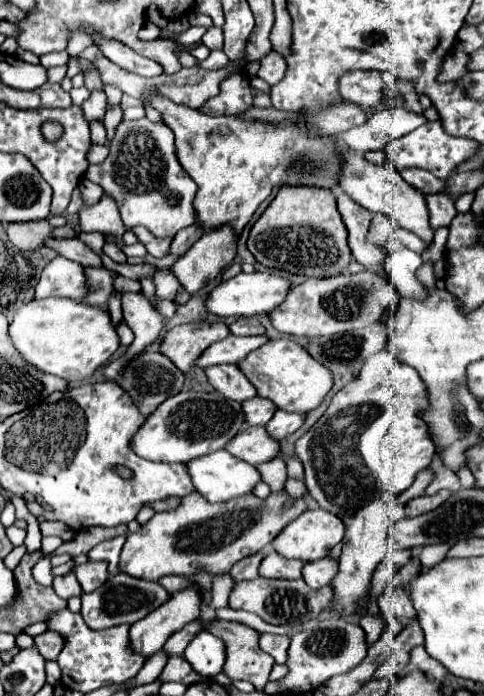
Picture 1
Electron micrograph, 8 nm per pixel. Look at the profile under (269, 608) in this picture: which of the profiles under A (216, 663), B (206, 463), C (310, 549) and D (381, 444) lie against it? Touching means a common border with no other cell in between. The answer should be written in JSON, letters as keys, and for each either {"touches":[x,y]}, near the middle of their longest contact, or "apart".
{"A":"apart","B":"apart","C":"apart","D":{"touches":[334,600]}}

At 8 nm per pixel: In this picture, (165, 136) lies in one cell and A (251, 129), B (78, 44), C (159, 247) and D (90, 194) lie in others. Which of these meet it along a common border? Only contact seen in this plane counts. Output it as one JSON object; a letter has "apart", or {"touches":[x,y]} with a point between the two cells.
{"A":{"touches":[183,168]},"B":"apart","C":{"touches":[150,231]},"D":{"touches":[95,183]}}

